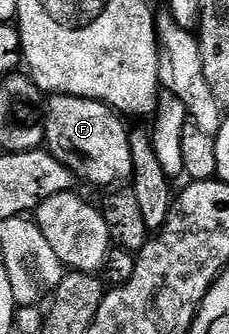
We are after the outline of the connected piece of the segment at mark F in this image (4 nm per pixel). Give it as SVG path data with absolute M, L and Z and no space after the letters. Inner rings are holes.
M72 94L50 95L45 102L45 149L63 162L76 179L84 178L95 186L118 187L131 178L133 168L129 130L122 121L104 102Z

